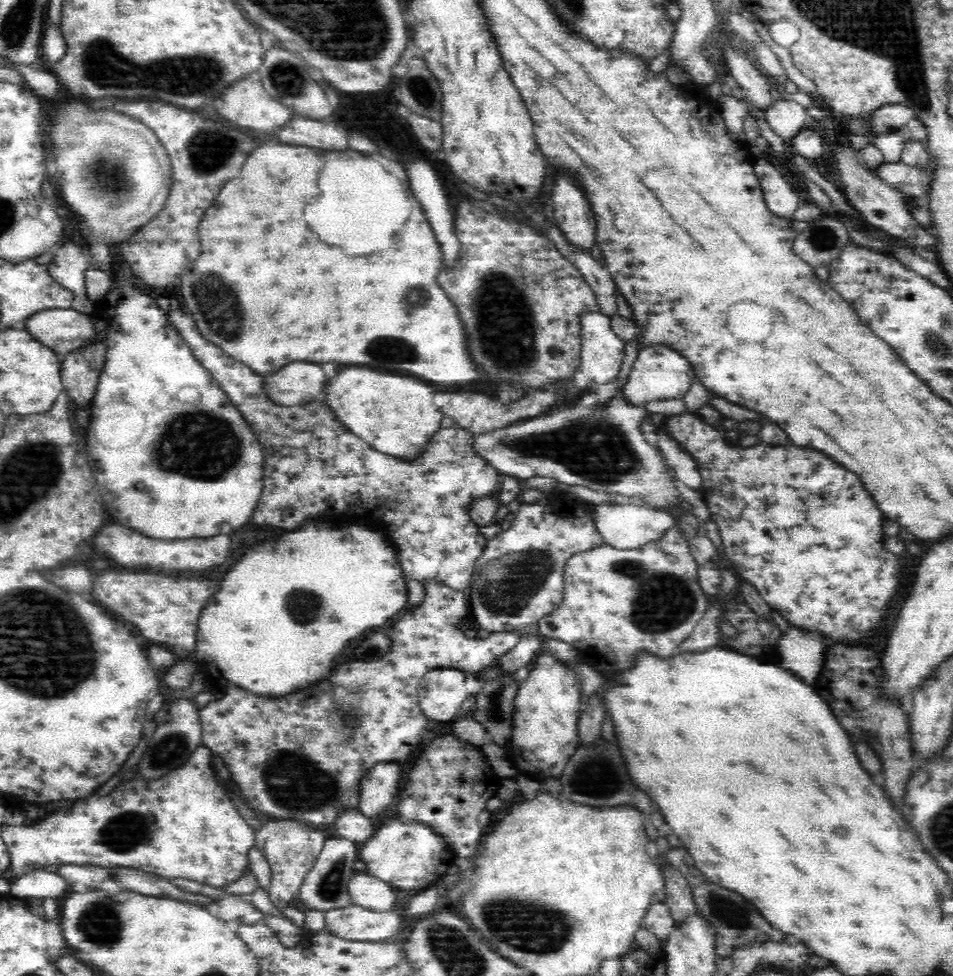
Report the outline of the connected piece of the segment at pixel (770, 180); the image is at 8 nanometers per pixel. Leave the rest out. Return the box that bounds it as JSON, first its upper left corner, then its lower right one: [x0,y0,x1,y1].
[754,156,802,216]

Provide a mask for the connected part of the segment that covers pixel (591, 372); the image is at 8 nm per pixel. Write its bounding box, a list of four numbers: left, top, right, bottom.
[575,309,626,389]

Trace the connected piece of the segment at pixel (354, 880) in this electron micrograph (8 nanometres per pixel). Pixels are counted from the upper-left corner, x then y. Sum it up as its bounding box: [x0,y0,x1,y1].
[345,871,395,910]

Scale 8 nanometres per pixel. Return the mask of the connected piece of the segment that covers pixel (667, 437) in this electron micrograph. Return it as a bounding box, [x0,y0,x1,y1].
[656,426,703,490]

